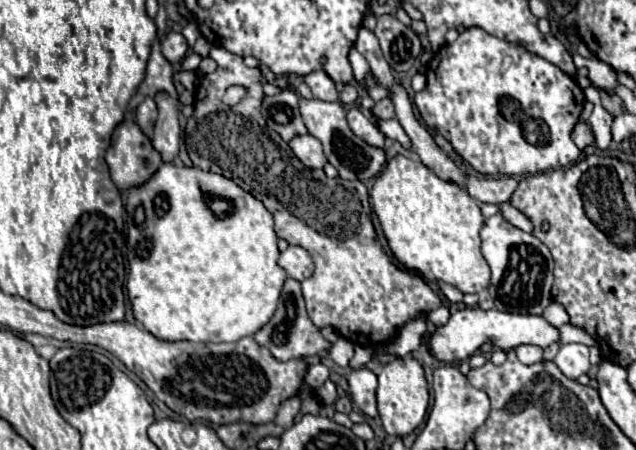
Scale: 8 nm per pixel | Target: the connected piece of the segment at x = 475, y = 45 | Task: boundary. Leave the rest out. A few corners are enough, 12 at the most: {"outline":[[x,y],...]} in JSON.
{"outline":[[464,29],[414,103],[482,175],[572,165],[578,83]]}

